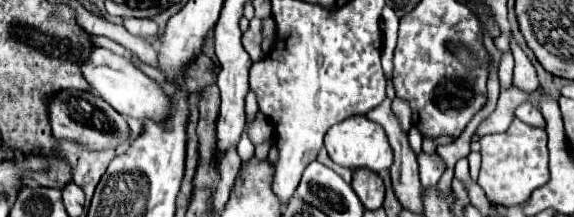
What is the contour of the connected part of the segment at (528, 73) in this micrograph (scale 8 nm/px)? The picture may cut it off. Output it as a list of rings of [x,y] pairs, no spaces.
[[[510,36],[510,50],[512,50],[512,56],[516,60],[516,66],[514,66],[514,84],[524,90],[524,92],[532,92],[538,88],[538,78],[536,78],[536,70],[532,66],[532,62],[528,60],[528,56],[524,54],[524,50],[520,48],[520,44],[514,40],[514,36]]]

